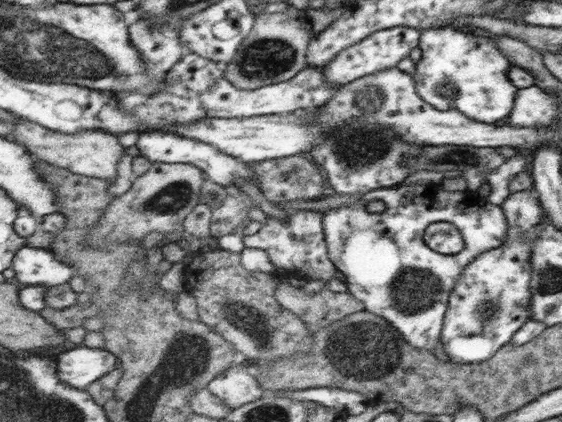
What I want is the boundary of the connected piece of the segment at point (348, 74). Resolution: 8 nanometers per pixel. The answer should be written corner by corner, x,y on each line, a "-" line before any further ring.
395,27
394,29
380,30
378,33
364,38
358,44
348,46
338,54
334,61
322,66
320,70
324,72
327,82
340,86
348,85
357,79
395,68
402,58
410,56
410,52
419,46
422,36
423,30
415,28

